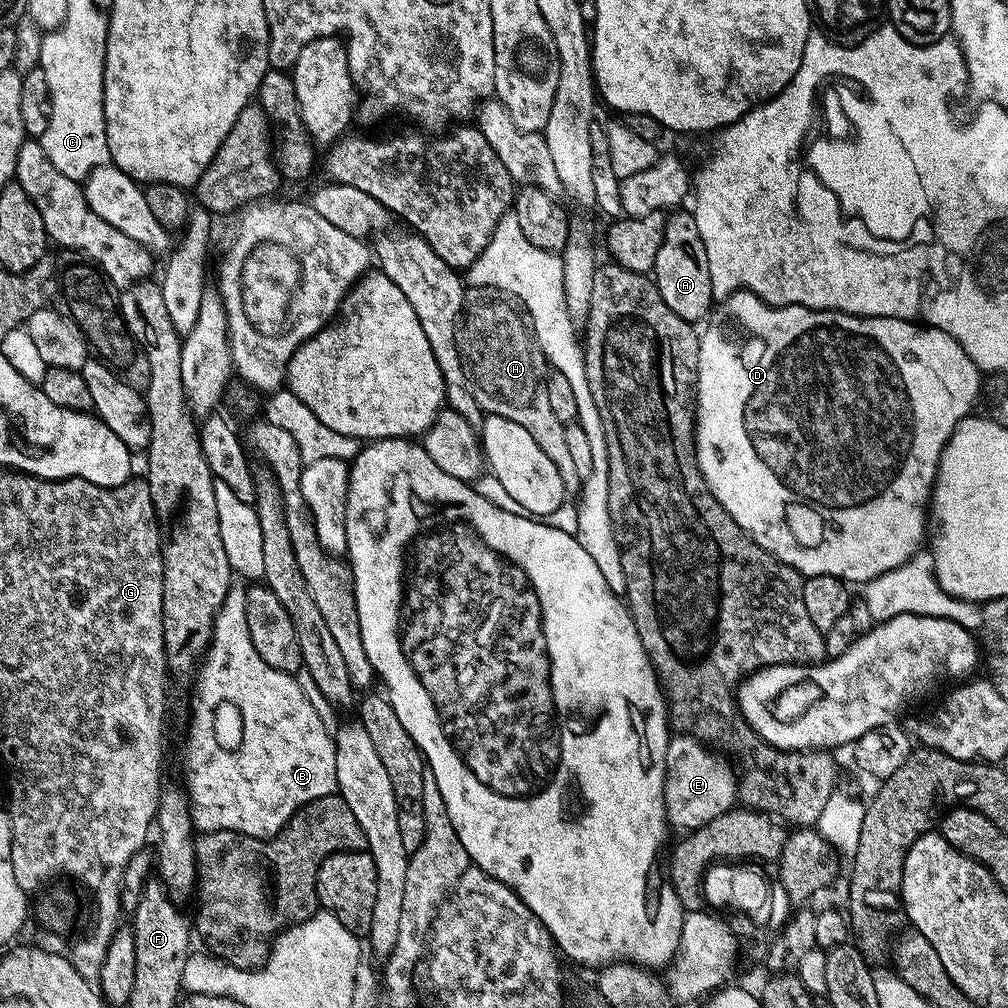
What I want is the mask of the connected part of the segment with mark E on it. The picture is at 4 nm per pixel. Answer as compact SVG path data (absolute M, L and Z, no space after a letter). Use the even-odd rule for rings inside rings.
M676 734L669 739L664 775L664 809L668 811L668 823L673 829L695 830L733 811L738 800L738 776L732 773L723 755L715 754L720 755L693 736Z

